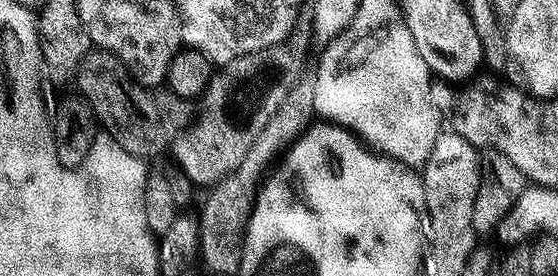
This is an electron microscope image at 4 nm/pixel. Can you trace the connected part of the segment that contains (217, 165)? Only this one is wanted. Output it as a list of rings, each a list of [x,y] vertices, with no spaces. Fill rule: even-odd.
[[[307,18],[297,19],[295,27],[292,28],[287,39],[280,43],[270,45],[261,51],[246,53],[234,61],[223,64],[213,74],[208,82],[208,88],[198,100],[200,112],[196,115],[196,120],[189,122],[177,134],[174,142],[171,144],[170,151],[176,154],[176,159],[180,162],[180,167],[196,183],[208,183],[215,185],[228,175],[250,153],[250,145],[266,129],[266,121],[278,109],[282,97],[290,93],[290,89],[301,78],[302,71],[300,66],[304,63],[304,58],[308,55],[308,47],[312,42],[312,24]],[[272,71],[272,84],[268,87],[268,92],[264,95],[264,100],[249,113],[245,119],[235,119],[228,112],[228,106],[235,101],[236,95],[244,91],[247,83],[252,83],[255,79],[260,79],[263,75],[268,75]]]

